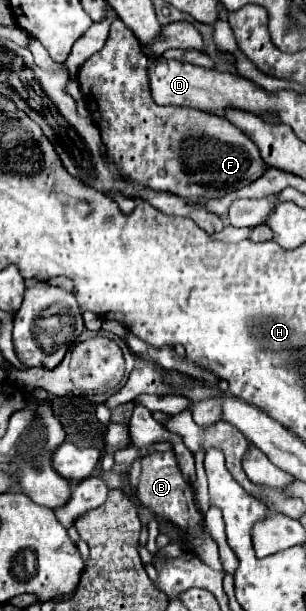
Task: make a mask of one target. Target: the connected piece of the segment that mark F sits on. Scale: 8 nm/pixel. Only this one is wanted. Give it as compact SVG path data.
M120 18L114 20L104 48L92 54L80 66L78 82L80 82L86 108L102 132L102 142L108 148L108 156L116 162L124 178L128 178L130 182L140 182L154 190L172 192L176 196L198 202L198 200L222 198L228 192L248 186L250 182L258 180L268 168L260 156L258 146L226 118L206 114L194 108L158 106L152 100L150 88L148 88L148 58L140 52L138 40L128 30L128 26L120 22Z

